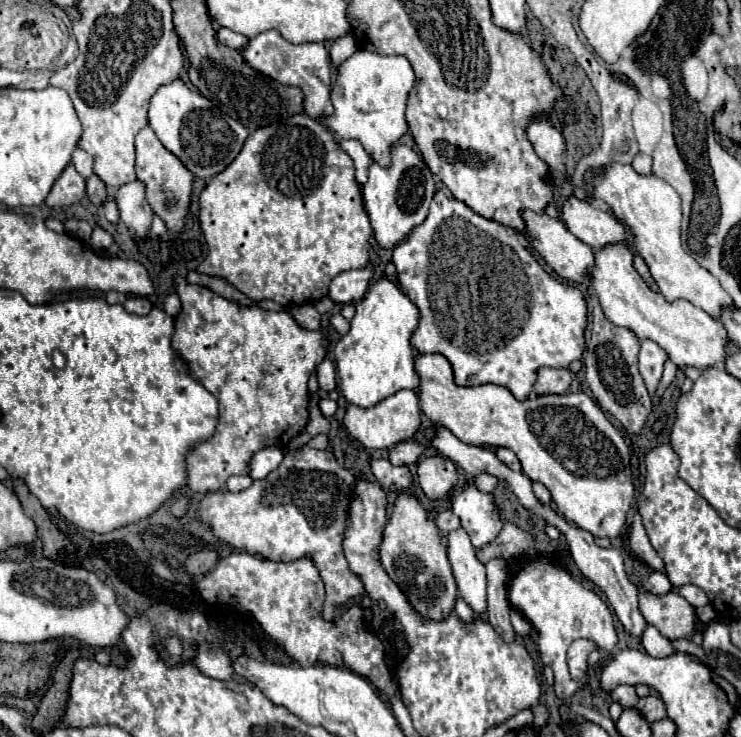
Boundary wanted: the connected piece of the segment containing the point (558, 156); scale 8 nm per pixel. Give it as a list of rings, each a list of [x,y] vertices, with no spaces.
[[[537,119],[527,129],[529,141],[533,143],[537,155],[547,161],[551,169],[565,169],[563,165],[563,151],[565,151],[565,139],[561,131],[553,125],[549,125],[545,119]]]

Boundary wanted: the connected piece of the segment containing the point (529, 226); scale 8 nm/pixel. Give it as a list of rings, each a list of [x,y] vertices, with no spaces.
[[[533,211],[523,213],[525,219],[525,237],[529,239],[531,247],[547,261],[547,265],[561,277],[571,283],[583,283],[589,279],[591,269],[595,267],[595,253],[589,245],[579,241],[559,219],[551,219],[549,215],[537,215]]]

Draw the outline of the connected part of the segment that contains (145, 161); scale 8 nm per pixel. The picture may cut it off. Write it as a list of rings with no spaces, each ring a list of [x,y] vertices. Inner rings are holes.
[[[143,127],[137,137],[135,137],[135,169],[137,169],[137,179],[147,185],[147,201],[169,229],[181,229],[183,219],[189,209],[189,197],[191,197],[191,187],[193,187],[193,175],[183,167],[183,163],[169,153],[161,141],[155,137],[155,131],[151,127]]]

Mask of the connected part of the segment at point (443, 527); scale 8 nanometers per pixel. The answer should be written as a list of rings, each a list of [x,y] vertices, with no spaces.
[[[445,509],[443,513],[439,513],[439,515],[435,517],[435,523],[437,523],[439,531],[445,535],[447,531],[459,527],[459,517],[455,517],[455,513],[451,513],[451,509]]]

